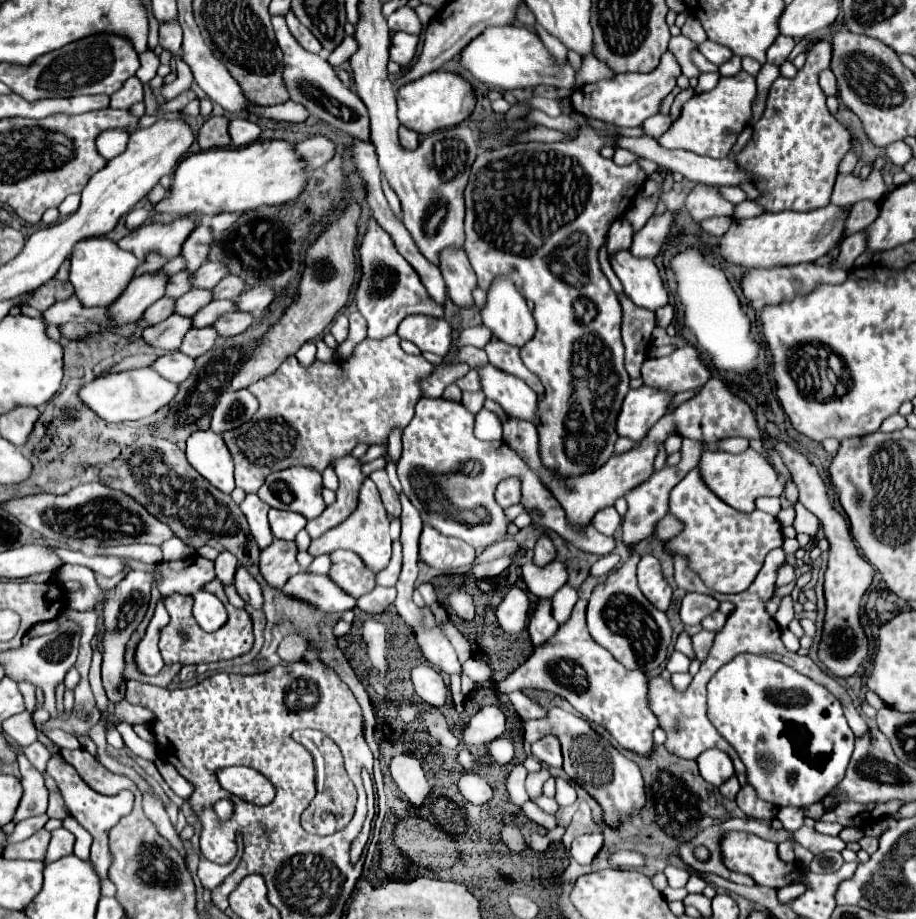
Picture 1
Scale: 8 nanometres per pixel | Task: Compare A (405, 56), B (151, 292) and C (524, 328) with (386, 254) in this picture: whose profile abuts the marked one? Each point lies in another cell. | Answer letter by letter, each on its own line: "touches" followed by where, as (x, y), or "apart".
A: apart
B: apart
C: apart

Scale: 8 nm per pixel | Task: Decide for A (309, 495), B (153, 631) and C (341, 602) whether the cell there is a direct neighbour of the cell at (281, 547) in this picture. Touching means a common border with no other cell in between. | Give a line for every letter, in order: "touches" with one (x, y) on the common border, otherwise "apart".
A: apart
B: apart
C: touches (289, 579)

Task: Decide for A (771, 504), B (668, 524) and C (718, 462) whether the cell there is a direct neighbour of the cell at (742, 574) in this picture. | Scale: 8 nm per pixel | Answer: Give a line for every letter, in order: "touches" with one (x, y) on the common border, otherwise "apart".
A: touches (766, 512)
B: touches (677, 520)
C: touches (719, 497)

